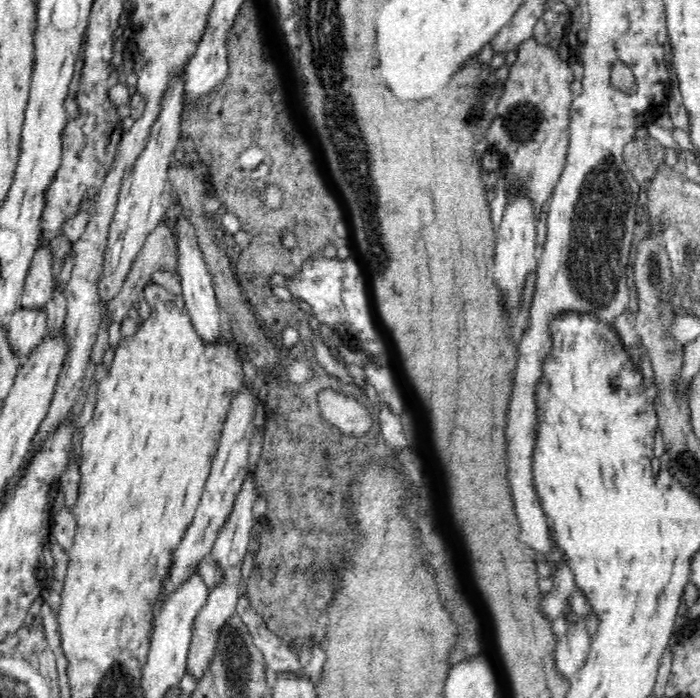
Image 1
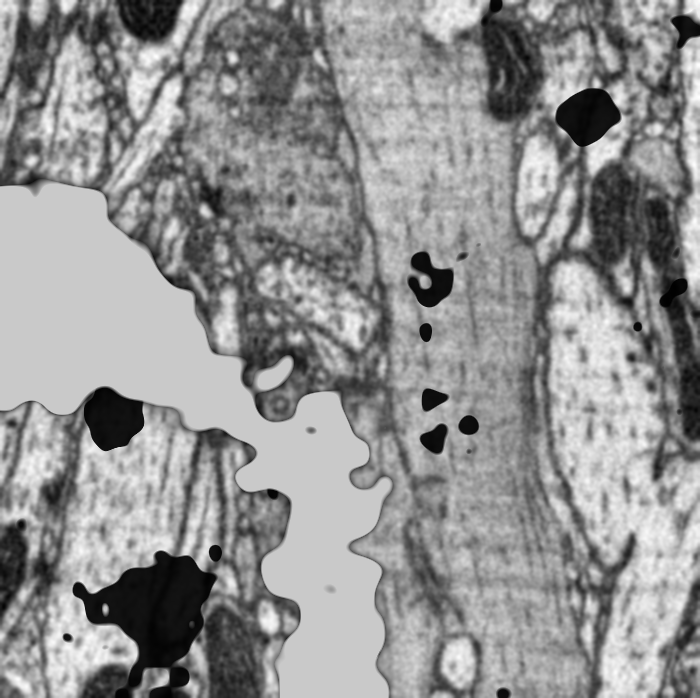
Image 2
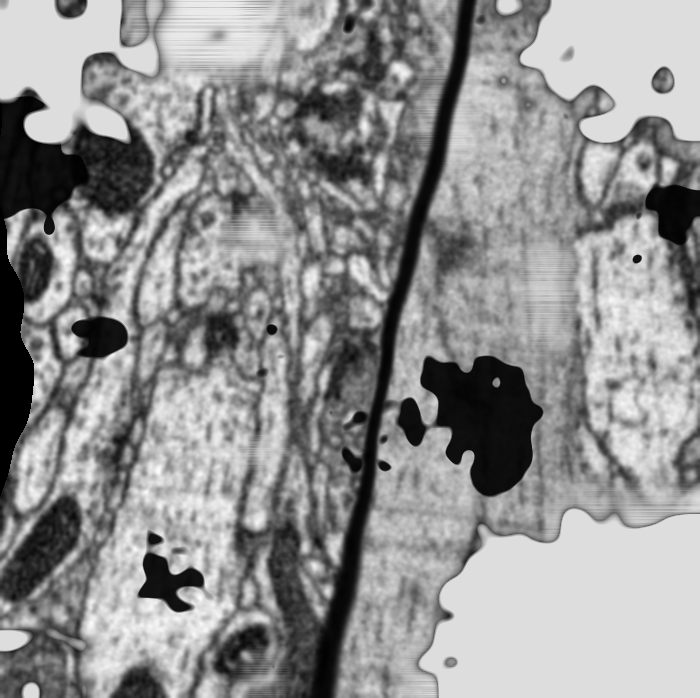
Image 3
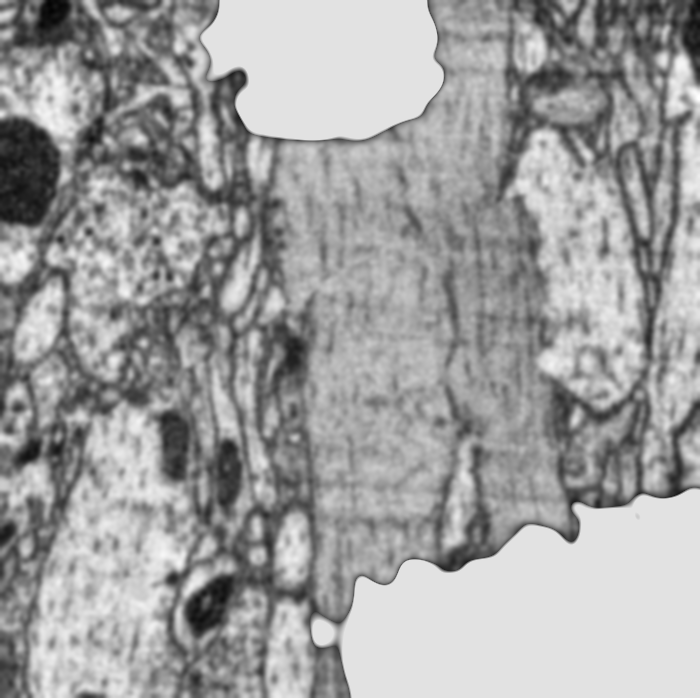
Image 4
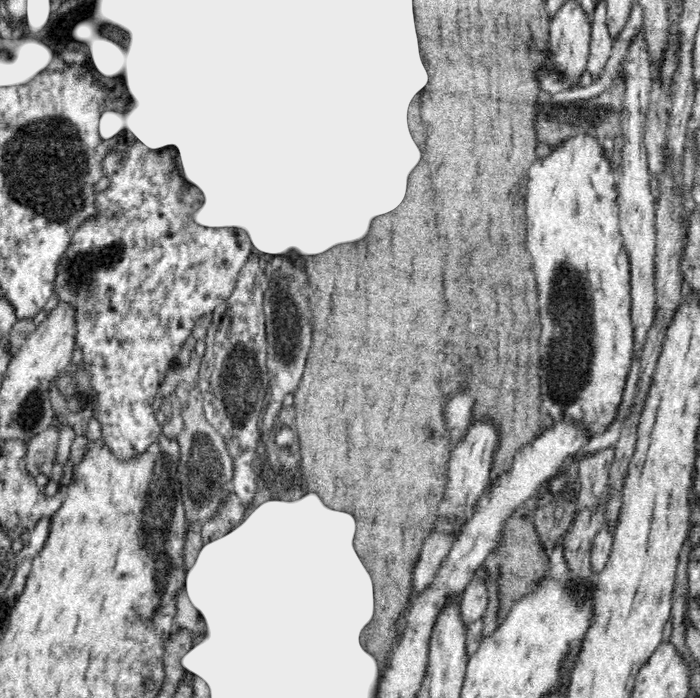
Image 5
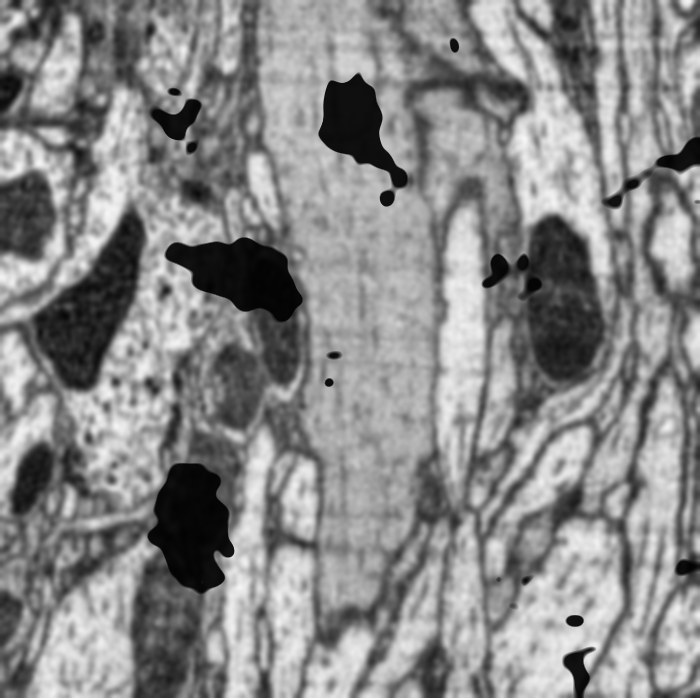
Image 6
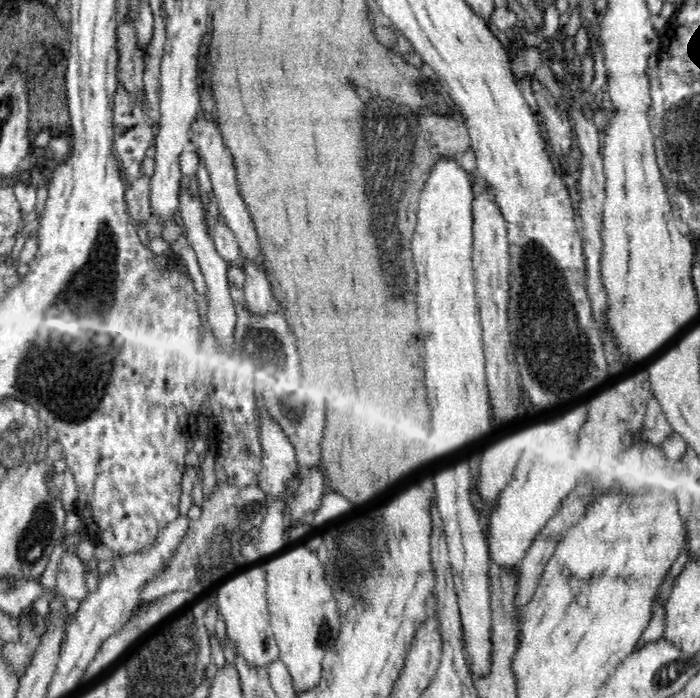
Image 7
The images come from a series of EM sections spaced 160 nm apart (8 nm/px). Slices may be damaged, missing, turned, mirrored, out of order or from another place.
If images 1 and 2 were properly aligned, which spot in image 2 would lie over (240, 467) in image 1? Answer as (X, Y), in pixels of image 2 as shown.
(225, 473)

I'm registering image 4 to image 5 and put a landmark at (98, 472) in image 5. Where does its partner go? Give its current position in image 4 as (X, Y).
(110, 454)

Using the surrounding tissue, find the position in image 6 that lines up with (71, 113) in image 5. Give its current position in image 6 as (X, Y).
(49, 165)

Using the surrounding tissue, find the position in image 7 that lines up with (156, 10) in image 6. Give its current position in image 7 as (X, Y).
(119, 59)

